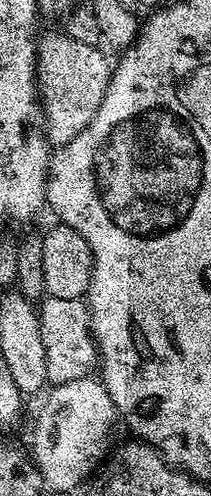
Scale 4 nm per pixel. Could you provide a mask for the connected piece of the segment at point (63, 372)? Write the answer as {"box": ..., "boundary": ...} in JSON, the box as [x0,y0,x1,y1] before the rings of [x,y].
{"box":[38,296,98,387],"boundary":[[[45,296],[39,302],[38,312],[42,344],[46,347],[48,385],[53,387],[74,379],[93,376],[98,369],[98,350],[96,340],[92,338],[87,304],[83,300]]]}

